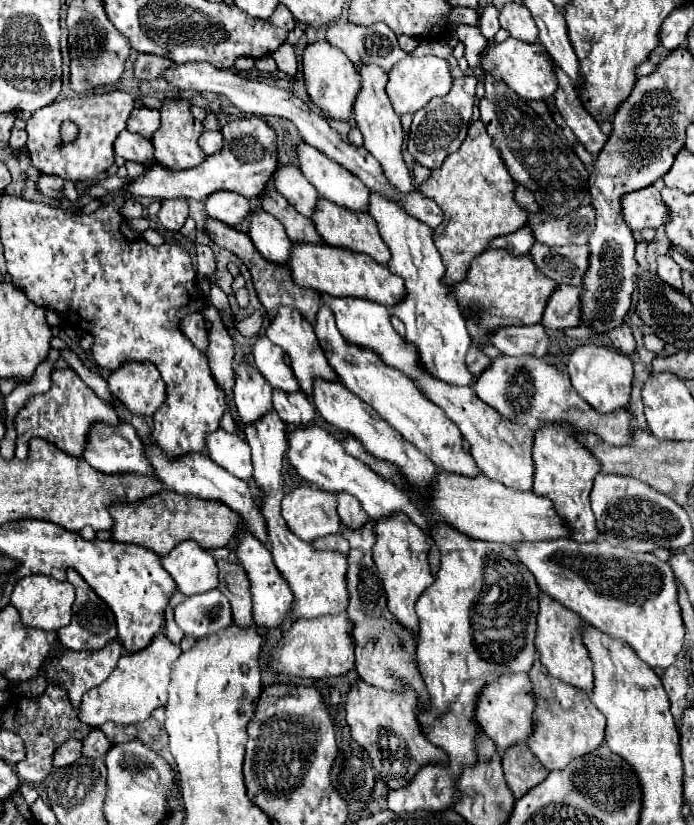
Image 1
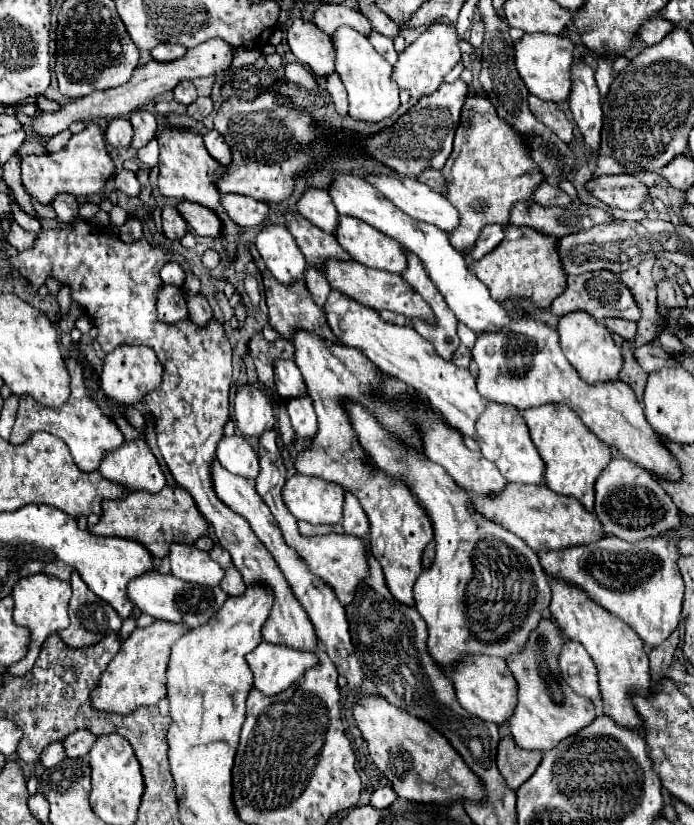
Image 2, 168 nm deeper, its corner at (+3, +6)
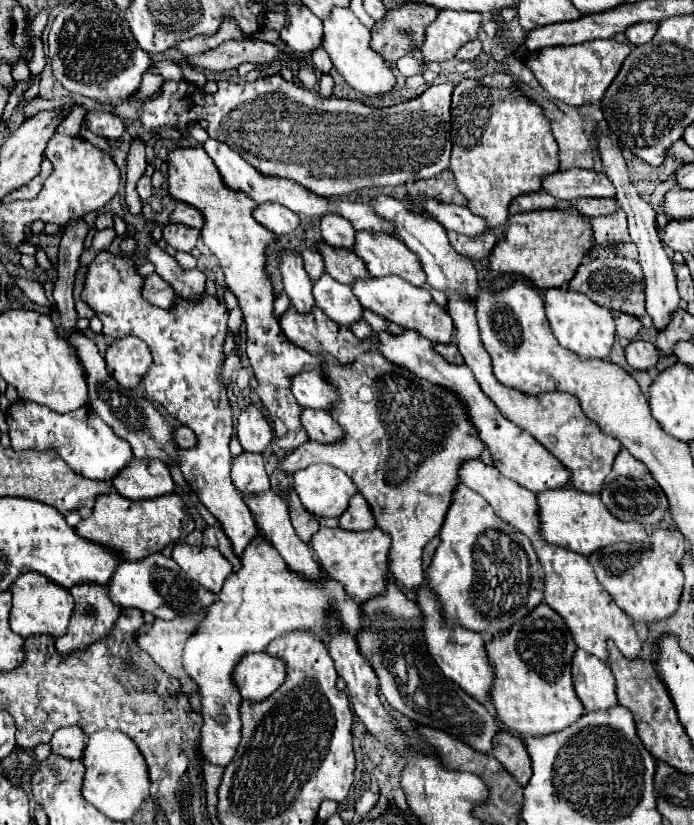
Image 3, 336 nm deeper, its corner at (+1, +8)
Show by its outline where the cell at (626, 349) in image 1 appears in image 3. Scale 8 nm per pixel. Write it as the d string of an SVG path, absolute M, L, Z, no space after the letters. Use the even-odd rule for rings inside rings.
M612 312L612 318L616 322L616 336L618 338L634 340L642 330L642 324L640 324L640 320L636 316L622 314L622 312Z

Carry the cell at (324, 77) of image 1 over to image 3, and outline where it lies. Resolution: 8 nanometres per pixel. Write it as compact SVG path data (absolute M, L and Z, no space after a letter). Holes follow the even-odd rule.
M294 4L286 8L286 26L280 38L288 44L294 54L310 54L324 46L322 20L316 18L304 4Z

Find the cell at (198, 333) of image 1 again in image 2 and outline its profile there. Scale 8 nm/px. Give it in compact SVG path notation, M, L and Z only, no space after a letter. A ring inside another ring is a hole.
M162 284L162 290L158 290L156 310L158 310L158 320L168 322L168 324L188 316L186 302L182 300L180 290L176 286L170 286L170 284Z

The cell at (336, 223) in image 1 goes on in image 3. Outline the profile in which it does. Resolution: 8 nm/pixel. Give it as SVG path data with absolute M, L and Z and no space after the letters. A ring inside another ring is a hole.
M356 232L354 252L366 262L370 276L396 274L414 286L426 286L426 274L420 268L418 256L404 242L386 232Z

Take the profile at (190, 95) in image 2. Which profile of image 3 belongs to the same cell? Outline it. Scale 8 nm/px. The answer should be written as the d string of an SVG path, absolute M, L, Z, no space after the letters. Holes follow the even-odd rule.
M162 60L162 62L154 62L154 68L164 76L164 80L174 80L174 82L182 82L184 74L180 70L180 66L172 60Z

